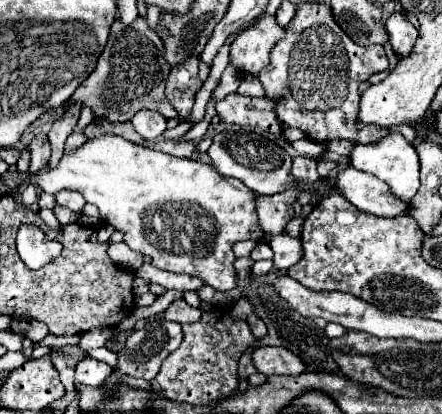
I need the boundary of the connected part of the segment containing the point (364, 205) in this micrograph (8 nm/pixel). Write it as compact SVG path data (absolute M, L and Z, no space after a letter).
M353 167L337 173L333 185L359 211L379 217L395 217L409 211L407 203L399 203L399 199L391 195L387 183Z

